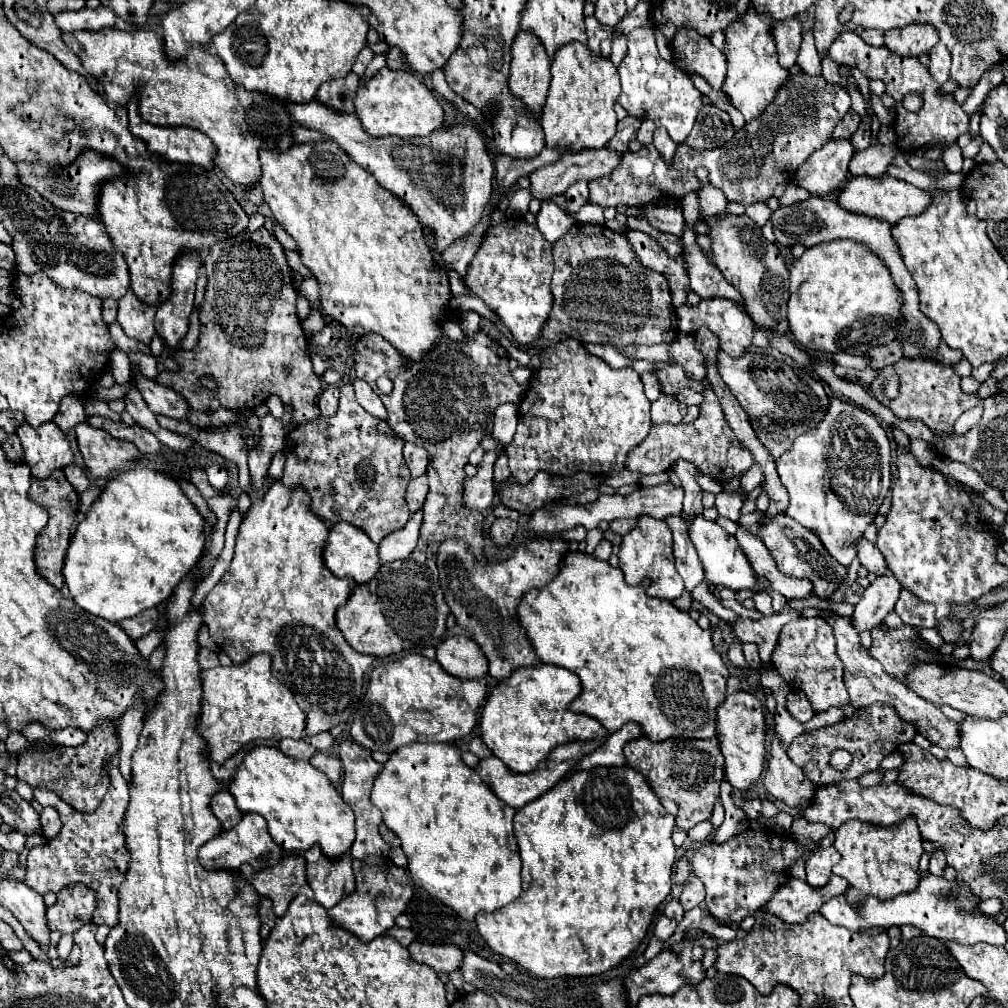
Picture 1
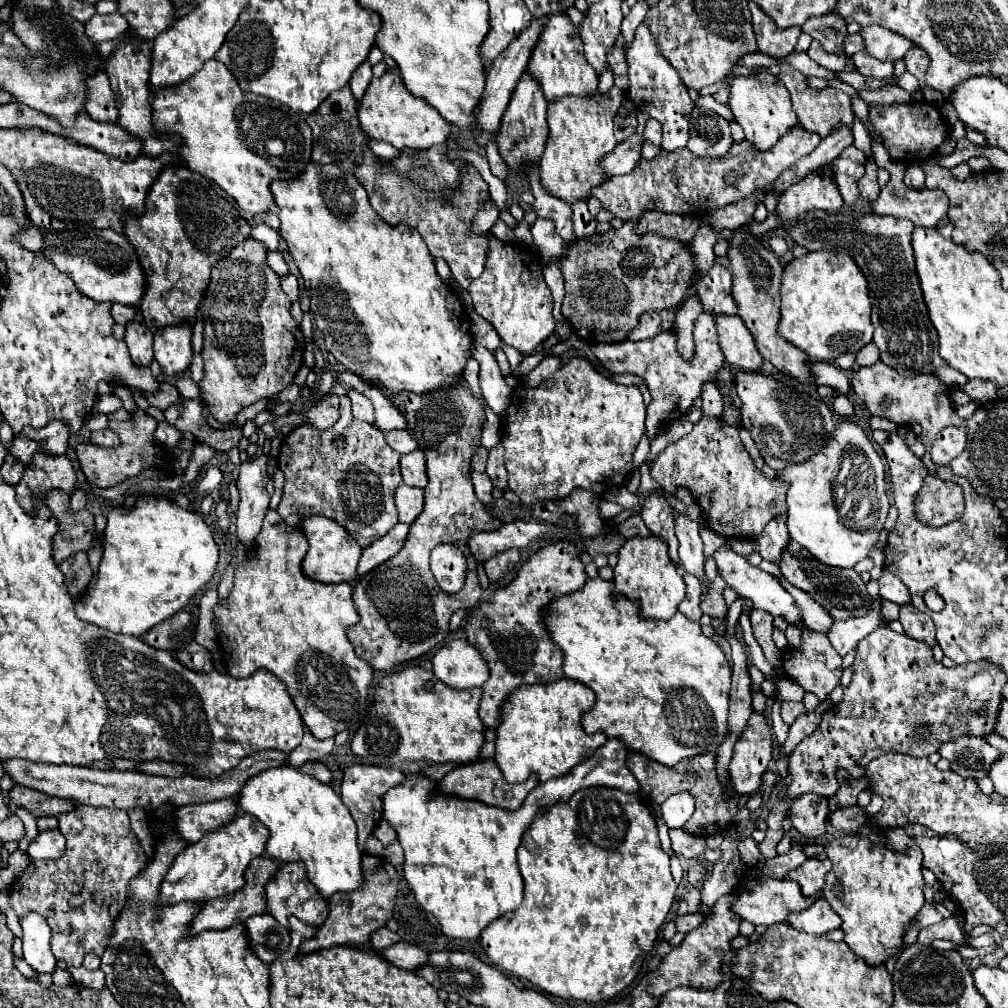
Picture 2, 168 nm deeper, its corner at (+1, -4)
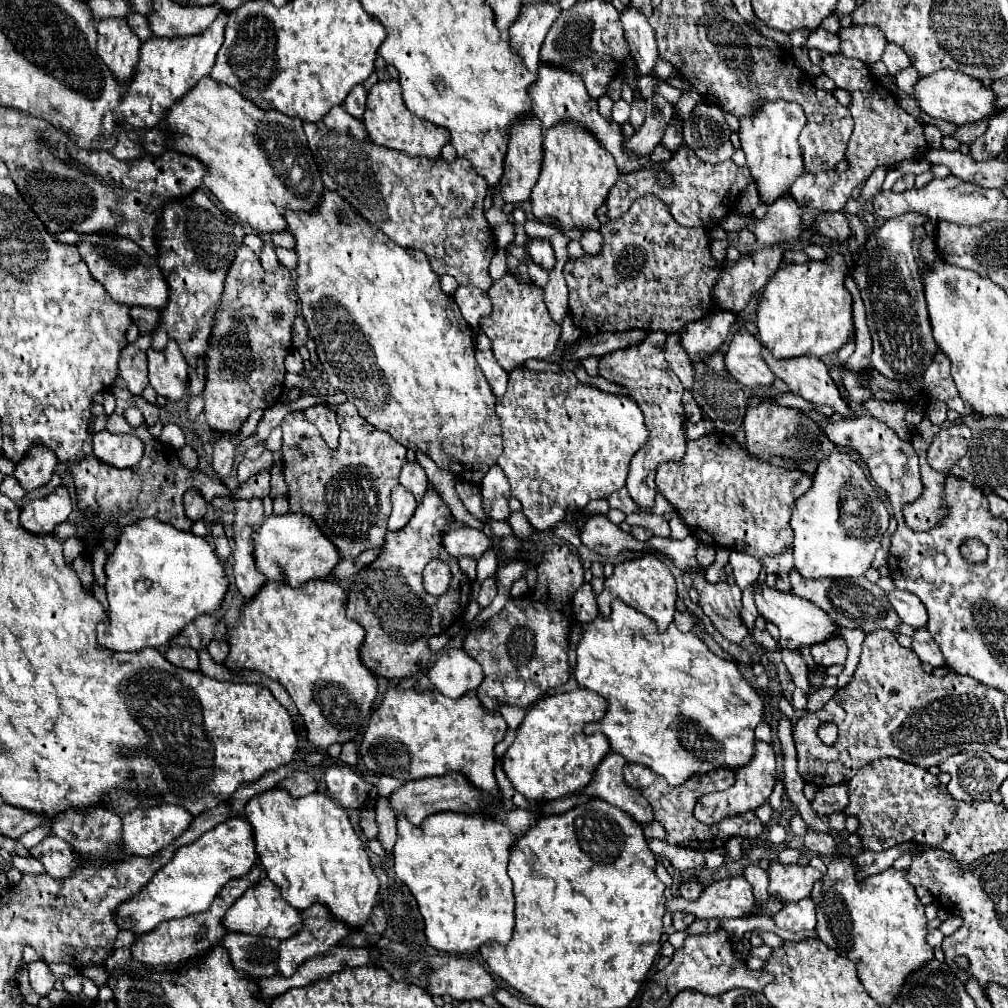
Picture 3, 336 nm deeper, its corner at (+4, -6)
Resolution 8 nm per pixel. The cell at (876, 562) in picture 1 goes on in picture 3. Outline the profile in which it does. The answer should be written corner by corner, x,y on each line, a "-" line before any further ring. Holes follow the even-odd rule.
893,589
887,597
903,623
911,627
923,627
927,623
925,607
921,605
921,601
917,601
913,593
903,591
903,589

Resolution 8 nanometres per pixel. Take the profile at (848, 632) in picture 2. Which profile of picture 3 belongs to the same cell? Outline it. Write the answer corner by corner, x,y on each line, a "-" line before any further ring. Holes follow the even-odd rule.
841,635
837,637
829,637
829,641
823,641
821,645
813,645
811,647
811,655
813,655
813,661
817,665
835,665
835,663
845,663
847,659
847,645
845,645
845,639

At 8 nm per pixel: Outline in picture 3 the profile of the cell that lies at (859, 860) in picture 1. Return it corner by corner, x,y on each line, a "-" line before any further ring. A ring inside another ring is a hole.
837,855
829,861
827,873
813,885
811,899
817,905
817,933
823,943
837,949
841,955
849,957
857,965
859,979
867,993
879,1001
881,1005
891,1007
895,999
899,999
899,989
905,977
933,959
933,949
927,945
927,919
923,913
923,903
919,901
915,887
907,881
907,871
887,869
885,873
869,875
857,881
857,863
851,855

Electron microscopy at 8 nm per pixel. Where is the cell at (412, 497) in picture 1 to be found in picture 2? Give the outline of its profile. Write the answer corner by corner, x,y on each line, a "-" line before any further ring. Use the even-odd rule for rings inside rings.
400,483
394,497
396,497
400,523
412,523
424,507
424,491
416,489
416,487
410,487
406,483

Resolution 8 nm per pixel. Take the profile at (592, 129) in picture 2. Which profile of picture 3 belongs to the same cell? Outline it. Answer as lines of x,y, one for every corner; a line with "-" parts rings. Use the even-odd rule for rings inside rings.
555,125
553,129
547,129
543,151
545,159
541,175
531,193
533,215
545,223
553,219
563,229
599,229
595,211
603,205
609,189
619,177
613,155
605,153
605,149
597,145
597,137
593,137
593,133
585,133
581,125

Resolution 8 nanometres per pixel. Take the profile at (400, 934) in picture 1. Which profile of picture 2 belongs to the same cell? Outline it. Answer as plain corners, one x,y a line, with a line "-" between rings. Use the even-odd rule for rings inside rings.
380,927
378,931
374,931
372,935
370,935
370,943
372,943
372,947
376,947
376,949
380,949
380,947
390,947
392,943
396,943
400,937
394,933
394,931
390,931
390,929
386,929
386,927

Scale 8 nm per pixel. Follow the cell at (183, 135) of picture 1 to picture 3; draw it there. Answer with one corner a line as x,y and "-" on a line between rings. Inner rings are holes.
125,19
99,21
97,31
97,53
101,55
103,63
111,69
119,85
131,83
139,63
139,37
133,31
129,31

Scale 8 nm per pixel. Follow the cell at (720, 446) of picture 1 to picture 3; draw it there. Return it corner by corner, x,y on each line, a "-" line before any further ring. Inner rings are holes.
713,431
695,441
687,441
687,451
681,461
667,461
665,465
659,465
655,483
659,493
673,503
673,507
691,529
691,535
697,537
697,541
729,551
743,551
757,559
763,559
765,555
781,553
789,545
791,507
795,499
811,487
811,475
751,459
731,435

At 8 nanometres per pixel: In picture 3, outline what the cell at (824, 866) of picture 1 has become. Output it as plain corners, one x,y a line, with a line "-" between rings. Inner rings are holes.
777,861
769,867
769,893
781,897
785,903
797,903
809,897
813,883
823,877
811,865
781,865

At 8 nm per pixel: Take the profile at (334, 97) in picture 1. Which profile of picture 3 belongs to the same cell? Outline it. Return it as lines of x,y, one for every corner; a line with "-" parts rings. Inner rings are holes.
337,105
333,111
329,111
329,113
327,113
321,121
317,121
315,125
319,127
319,133
305,133
305,135
307,135
307,141
309,141
309,149
311,149
313,157
315,157
315,163
317,163
317,167
321,169
323,185
325,185
327,189
337,191
339,195
343,195
343,197
361,213
361,217
365,217
371,225
375,225
377,229
381,229
391,241
395,241
395,243
399,243
399,245
403,245
403,247
415,247
415,249
425,251
427,257
431,259
431,267
433,267
439,275
445,275
445,273
447,273
447,275
451,275
459,285
473,285
473,287
479,287
479,289
483,289
483,291
487,291
487,289
493,285
493,281
491,281
491,277
489,277
489,261
491,261
491,257
495,255
495,249
493,249
493,247
497,247
497,245
495,245
495,239
493,239
493,235
491,235
491,231
489,231
489,223
487,223
485,211
483,211
483,199
485,199
485,195
487,195
489,185
487,185
487,181
485,181
481,175
475,173
475,169
469,165
469,161
465,161
465,159
459,157
459,159
455,159
453,163
445,163
443,159
409,157
409,155
397,153
397,151
393,151
393,149
373,145
373,143
369,141
369,137
367,137
367,131
365,131
365,127
363,127
361,119
349,117
349,113
345,113
345,107
343,107
343,105

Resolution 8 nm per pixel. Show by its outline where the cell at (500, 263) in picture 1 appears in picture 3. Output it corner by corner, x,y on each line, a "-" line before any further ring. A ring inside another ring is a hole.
507,273
489,289
493,303
491,315
481,317
481,331
493,343
493,355
505,371
523,365
527,359
547,359
559,345
561,327
549,317
549,309
543,299
543,289
533,283
521,283
513,273

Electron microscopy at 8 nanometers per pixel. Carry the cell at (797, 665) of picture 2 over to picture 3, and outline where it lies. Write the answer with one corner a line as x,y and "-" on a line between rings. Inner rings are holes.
817,665
815,669
809,669
809,683
811,683
811,687
815,687
815,689
823,689
823,681
825,681
825,667
821,667
821,665

